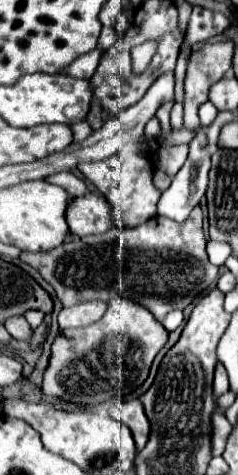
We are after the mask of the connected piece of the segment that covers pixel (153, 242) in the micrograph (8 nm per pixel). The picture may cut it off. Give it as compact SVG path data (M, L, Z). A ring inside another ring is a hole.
M197 205L191 215L183 221L171 221L165 217L153 217L147 223L135 227L135 249L129 249L121 243L105 243L105 255L103 255L103 247L99 245L87 245L81 239L77 241L65 241L55 249L49 251L39 251L39 253L29 253L29 251L21 251L19 259L31 267L35 267L41 277L53 285L59 301L69 307L69 305L77 305L83 301L91 301L91 299L101 299L101 301L111 301L115 295L123 295L129 299L139 301L141 305L145 305L155 319L163 321L165 315L173 309L185 309L195 295L203 293L217 277L219 267L215 267L213 263L209 263L207 259L207 239L203 233L203 215L201 215L201 207Z

